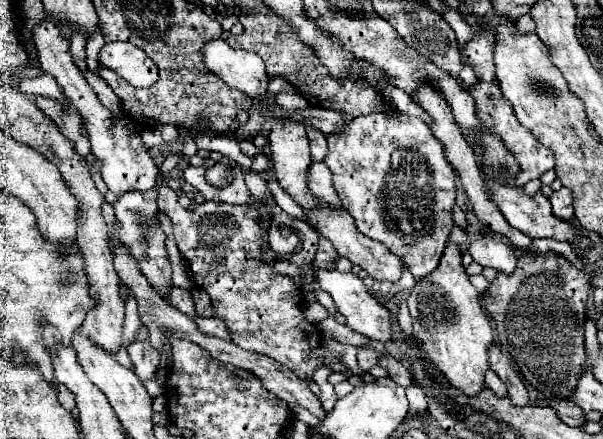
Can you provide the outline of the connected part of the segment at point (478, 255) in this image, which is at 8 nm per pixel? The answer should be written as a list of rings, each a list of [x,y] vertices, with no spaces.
[[[479,236],[469,246],[469,254],[471,254],[473,262],[477,262],[483,268],[487,266],[487,268],[493,268],[503,274],[515,272],[517,256],[515,256],[515,250],[507,242],[497,242],[489,236]]]

